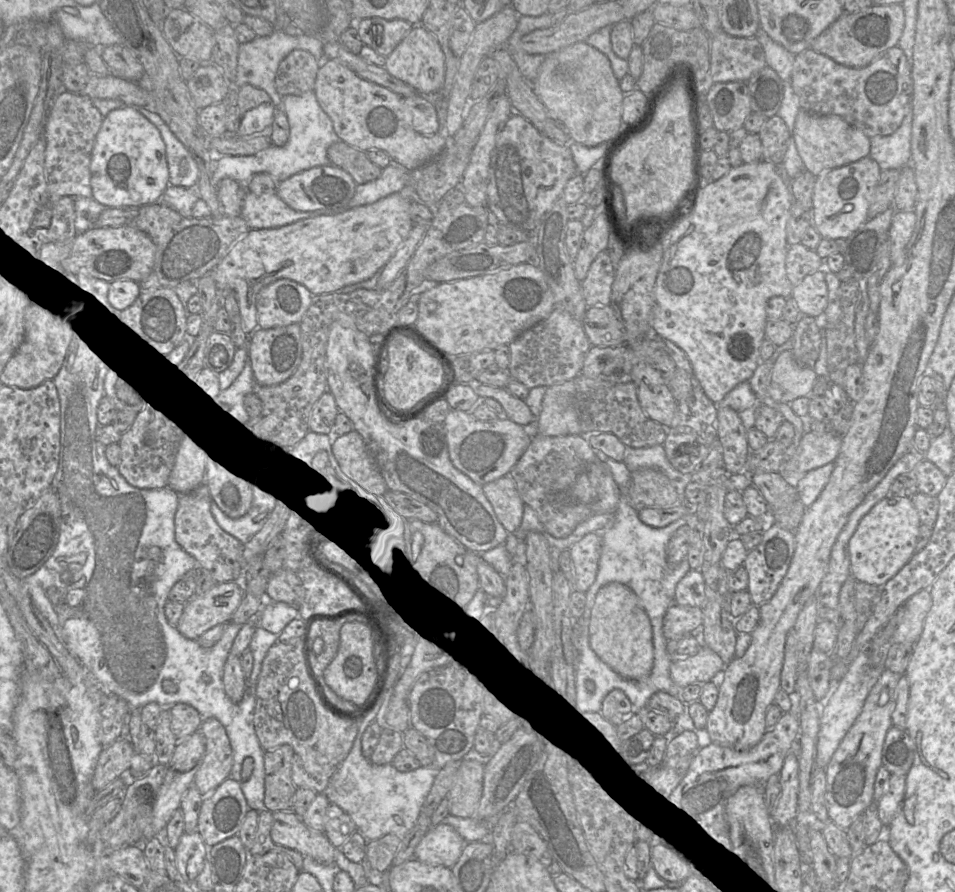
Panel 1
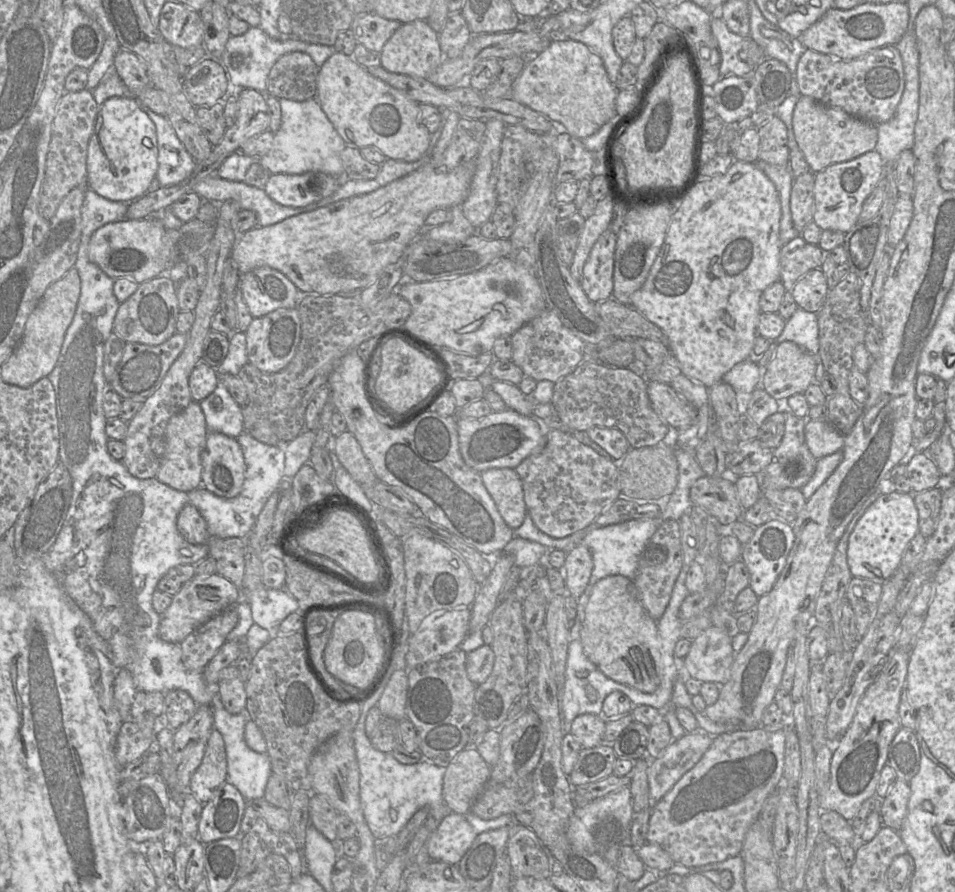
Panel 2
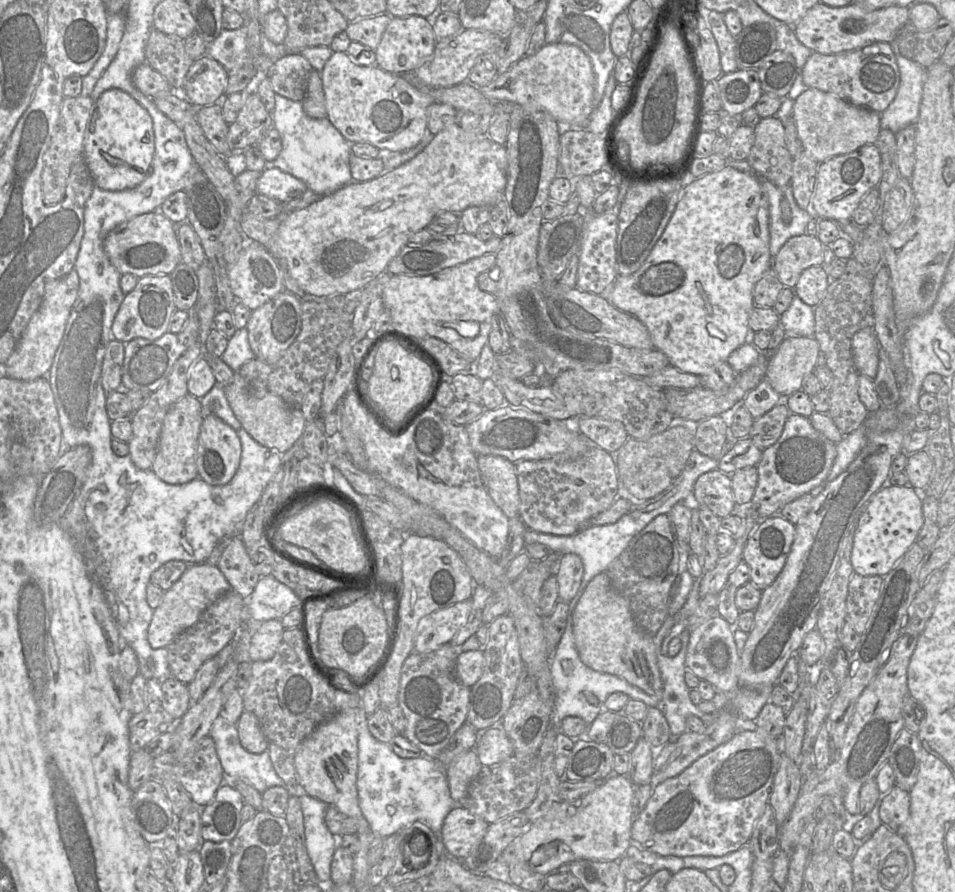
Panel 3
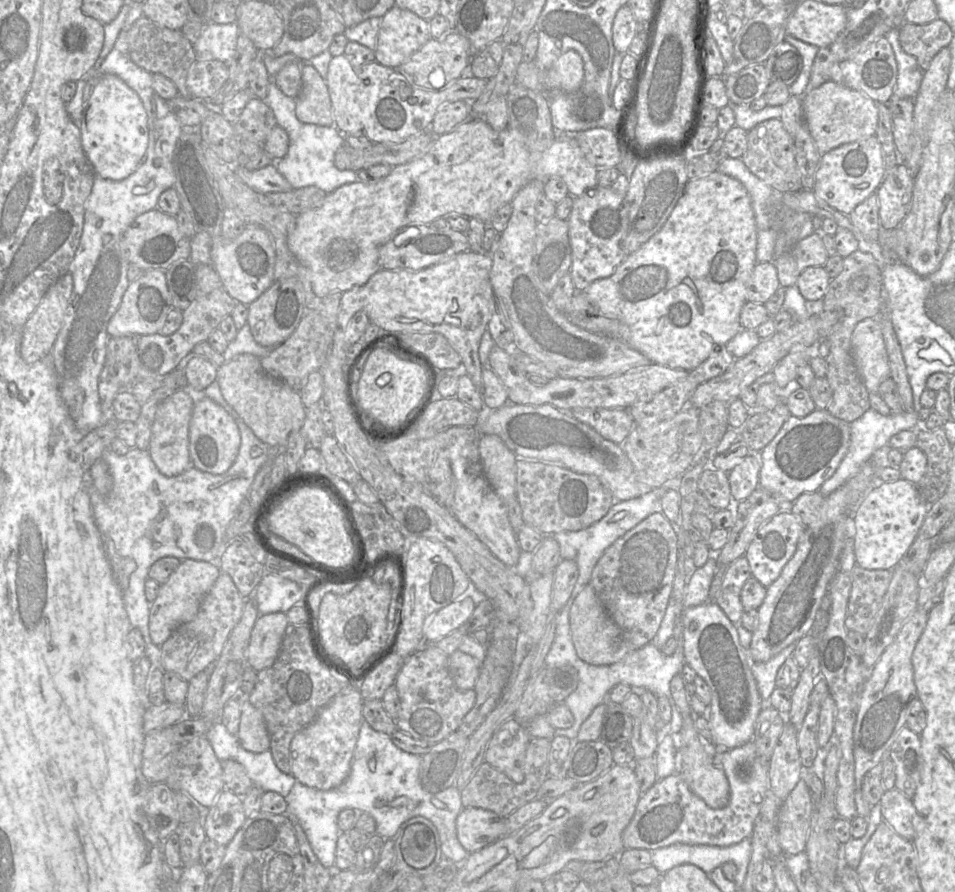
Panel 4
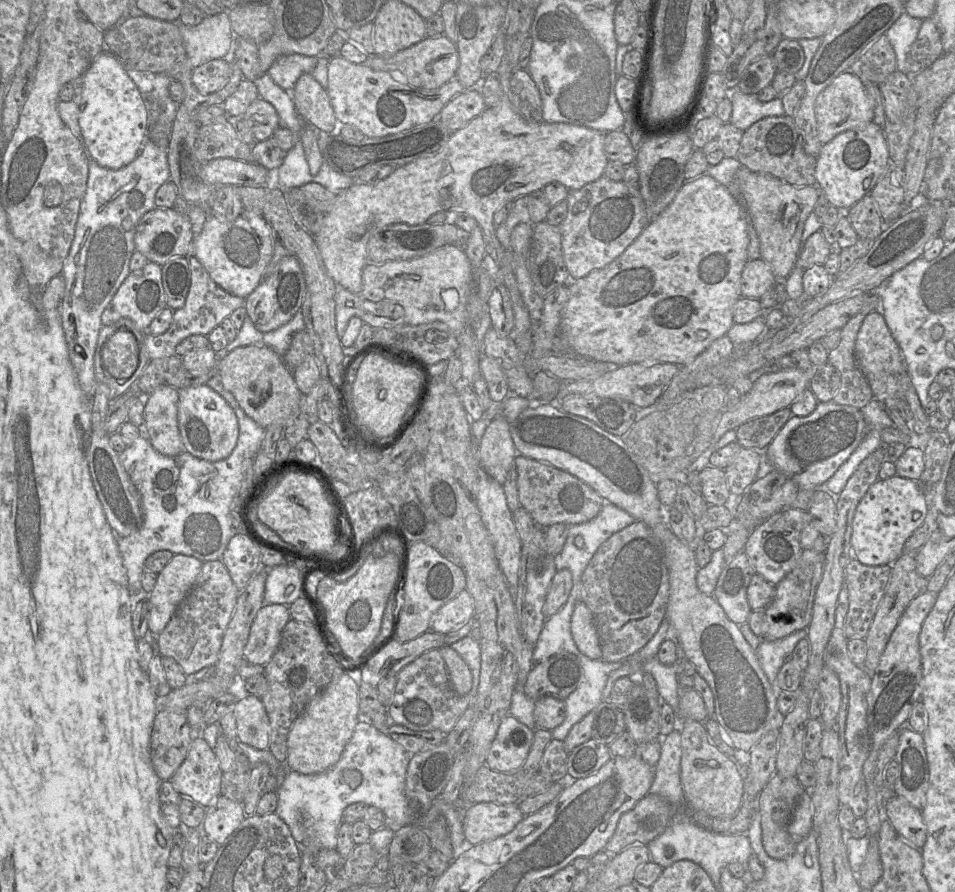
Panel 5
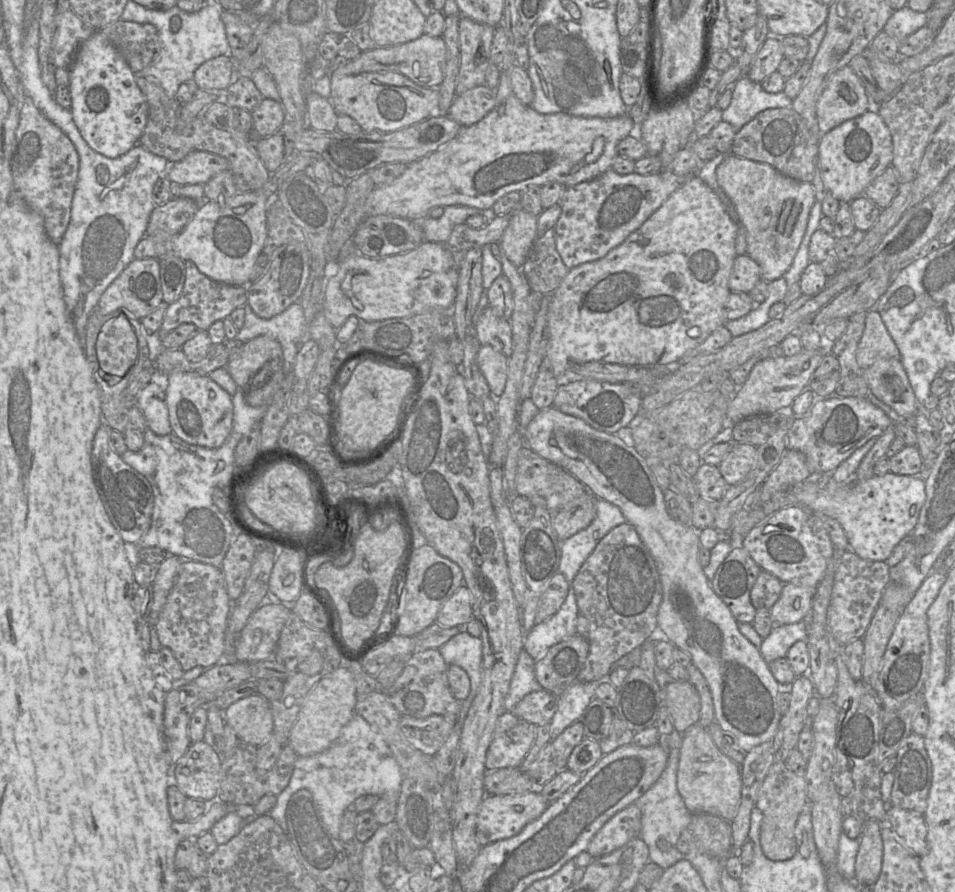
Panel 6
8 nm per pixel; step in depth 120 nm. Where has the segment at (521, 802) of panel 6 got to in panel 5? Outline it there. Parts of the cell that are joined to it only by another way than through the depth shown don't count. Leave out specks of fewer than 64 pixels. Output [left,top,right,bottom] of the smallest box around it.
[463,802,525,845]

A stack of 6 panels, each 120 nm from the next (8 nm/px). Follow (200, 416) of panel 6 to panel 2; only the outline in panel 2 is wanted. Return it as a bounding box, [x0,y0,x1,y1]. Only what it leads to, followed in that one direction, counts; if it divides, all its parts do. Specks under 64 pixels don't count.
[201,432,246,498]

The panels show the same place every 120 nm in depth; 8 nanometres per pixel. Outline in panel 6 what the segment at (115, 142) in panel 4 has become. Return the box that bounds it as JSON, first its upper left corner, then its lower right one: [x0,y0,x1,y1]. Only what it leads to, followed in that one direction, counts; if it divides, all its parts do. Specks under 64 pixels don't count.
[69,30,148,158]

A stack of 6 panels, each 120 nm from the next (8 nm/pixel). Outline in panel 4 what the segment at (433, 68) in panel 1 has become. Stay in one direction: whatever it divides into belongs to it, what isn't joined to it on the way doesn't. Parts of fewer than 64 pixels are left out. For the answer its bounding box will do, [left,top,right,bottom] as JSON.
[375,5,430,68]

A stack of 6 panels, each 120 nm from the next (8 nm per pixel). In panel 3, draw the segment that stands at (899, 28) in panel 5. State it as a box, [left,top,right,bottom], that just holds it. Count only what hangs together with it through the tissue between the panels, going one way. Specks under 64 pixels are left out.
[880,39,926,134]

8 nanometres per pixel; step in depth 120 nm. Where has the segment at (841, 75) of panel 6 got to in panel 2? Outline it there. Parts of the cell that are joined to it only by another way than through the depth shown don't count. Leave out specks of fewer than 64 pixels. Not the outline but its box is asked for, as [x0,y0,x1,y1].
[792,95,877,173]

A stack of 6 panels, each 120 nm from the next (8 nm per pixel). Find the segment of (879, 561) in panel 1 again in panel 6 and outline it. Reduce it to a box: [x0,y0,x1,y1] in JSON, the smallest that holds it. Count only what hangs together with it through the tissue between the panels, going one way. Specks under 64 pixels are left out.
[789,472,926,561]

